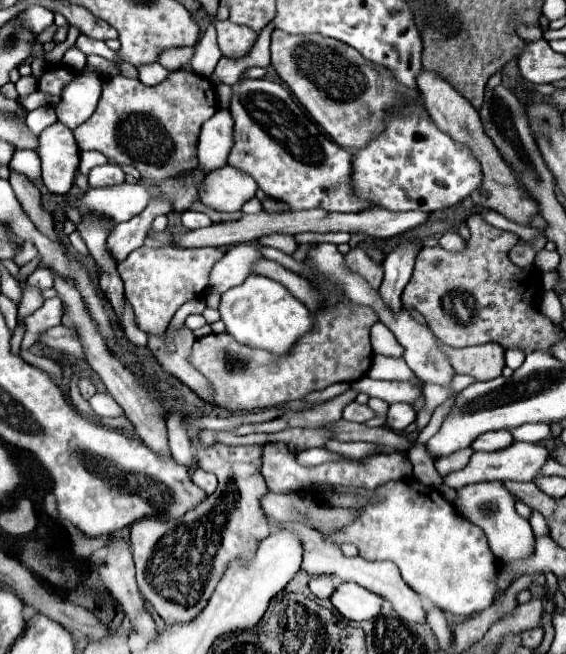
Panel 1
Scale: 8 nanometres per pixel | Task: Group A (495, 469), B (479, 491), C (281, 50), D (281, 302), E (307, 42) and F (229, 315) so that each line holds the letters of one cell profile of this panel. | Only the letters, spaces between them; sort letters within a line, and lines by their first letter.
A
B
C E
D F

